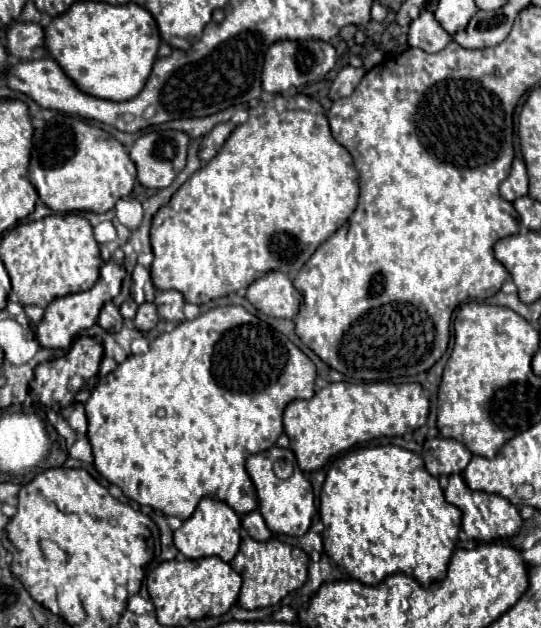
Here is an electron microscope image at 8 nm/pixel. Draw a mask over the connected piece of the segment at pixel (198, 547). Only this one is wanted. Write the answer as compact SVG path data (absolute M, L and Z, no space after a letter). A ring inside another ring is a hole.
M204 497L190 519L184 521L184 525L174 531L174 545L180 553L184 553L188 559L202 559L216 555L224 559L226 563L234 559L240 545L240 517L234 513L232 507L228 507L224 501Z

